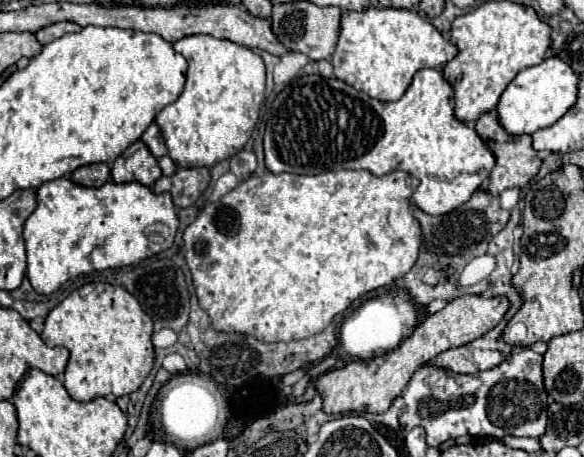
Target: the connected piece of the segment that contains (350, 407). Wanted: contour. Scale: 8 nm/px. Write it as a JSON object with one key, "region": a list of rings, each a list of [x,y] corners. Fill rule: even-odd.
{"region":[[[461,295],[449,301],[441,311],[427,315],[395,351],[373,357],[369,361],[351,361],[341,369],[331,369],[315,381],[315,389],[323,397],[325,413],[385,413],[391,407],[391,401],[401,395],[407,387],[411,375],[425,363],[433,361],[439,353],[461,347],[489,329],[493,329],[509,309],[505,297],[481,297],[481,295]]]}

